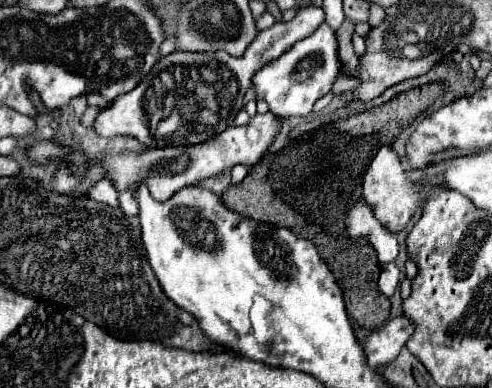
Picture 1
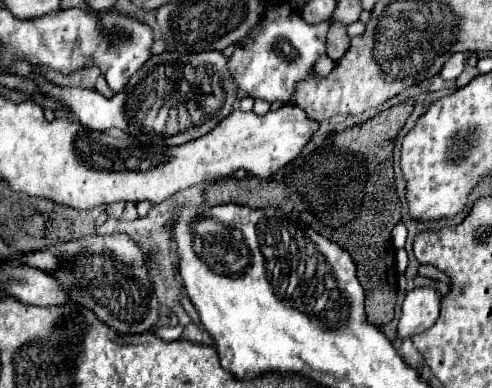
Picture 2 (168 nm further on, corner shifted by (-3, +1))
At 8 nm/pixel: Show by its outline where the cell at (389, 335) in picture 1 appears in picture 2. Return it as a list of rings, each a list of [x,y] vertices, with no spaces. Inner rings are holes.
[[[414,289],[402,303],[398,339],[410,339],[430,329],[440,311],[440,293],[436,289]]]

